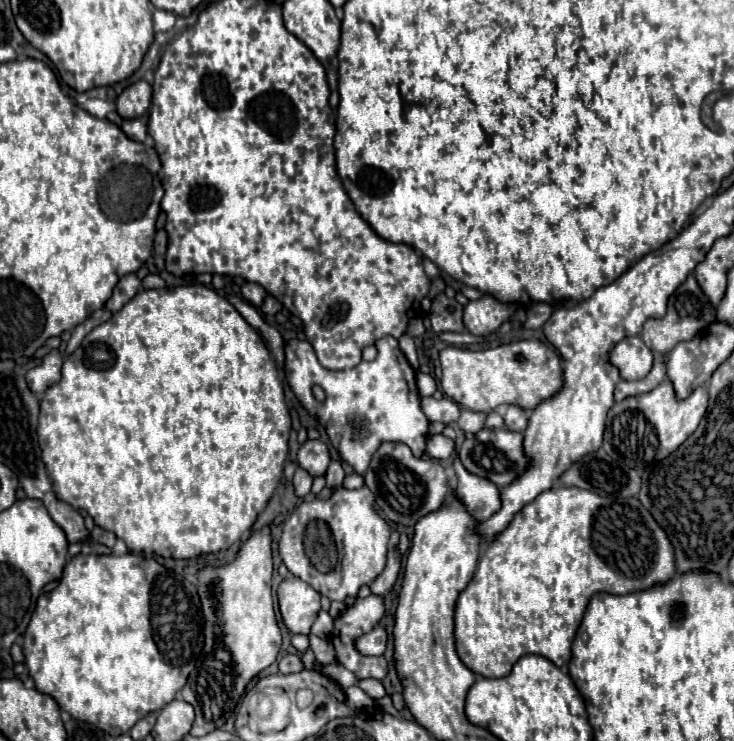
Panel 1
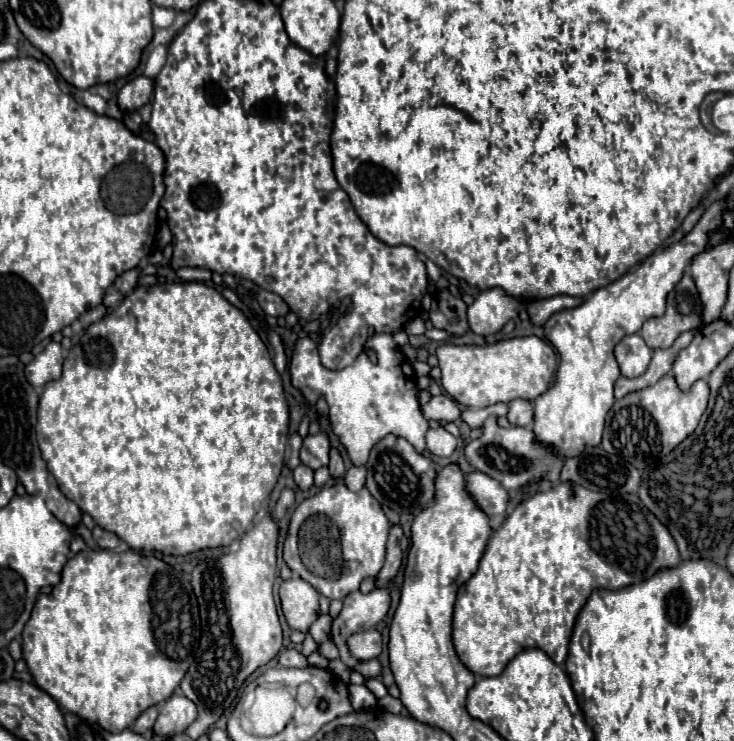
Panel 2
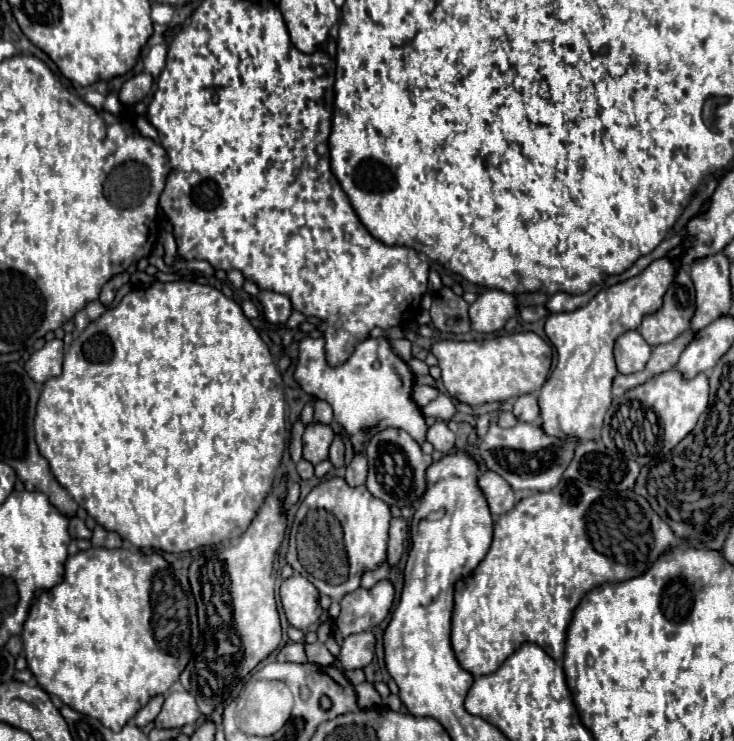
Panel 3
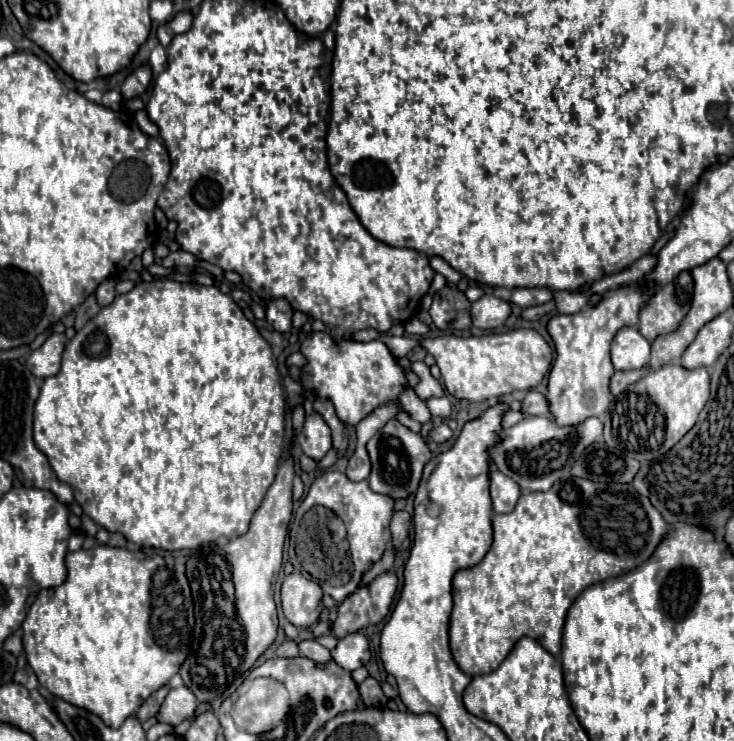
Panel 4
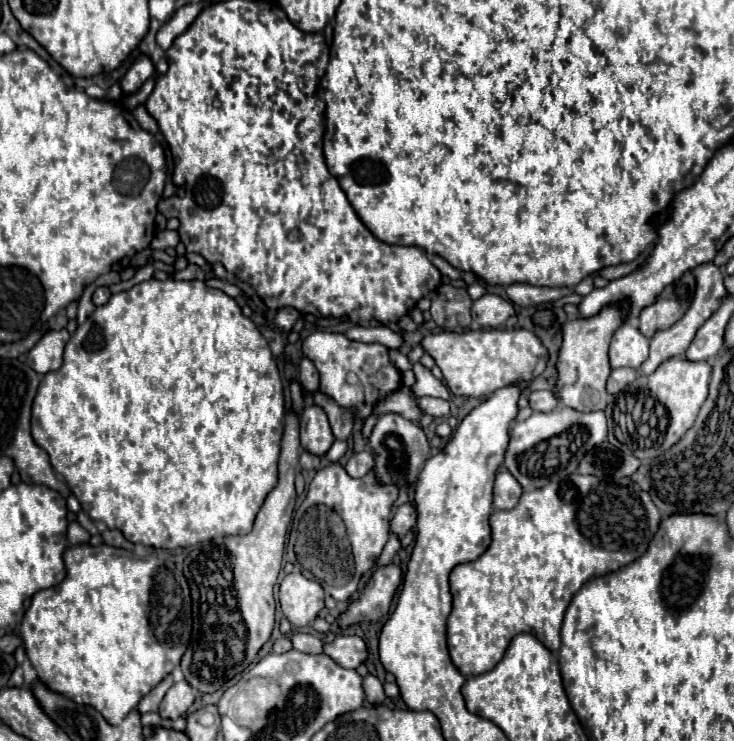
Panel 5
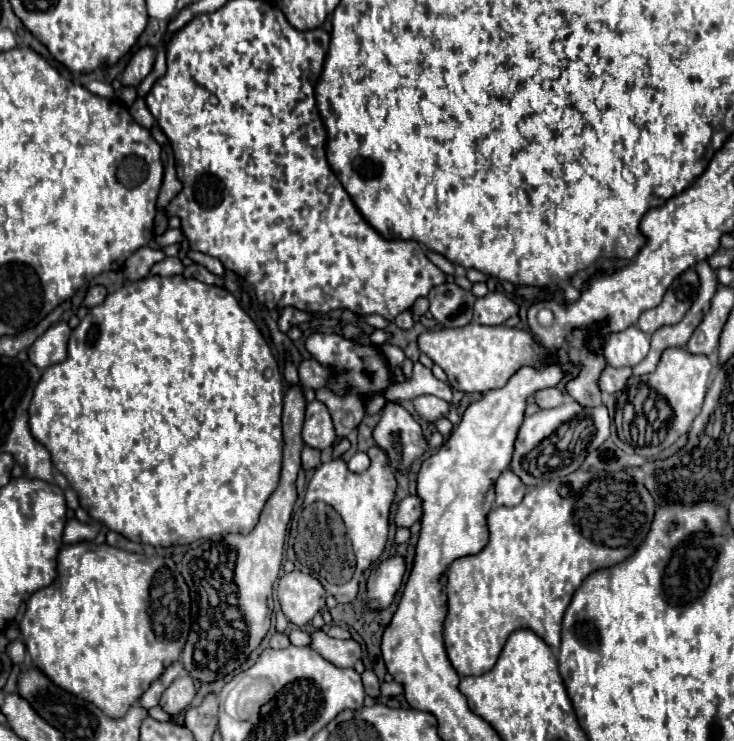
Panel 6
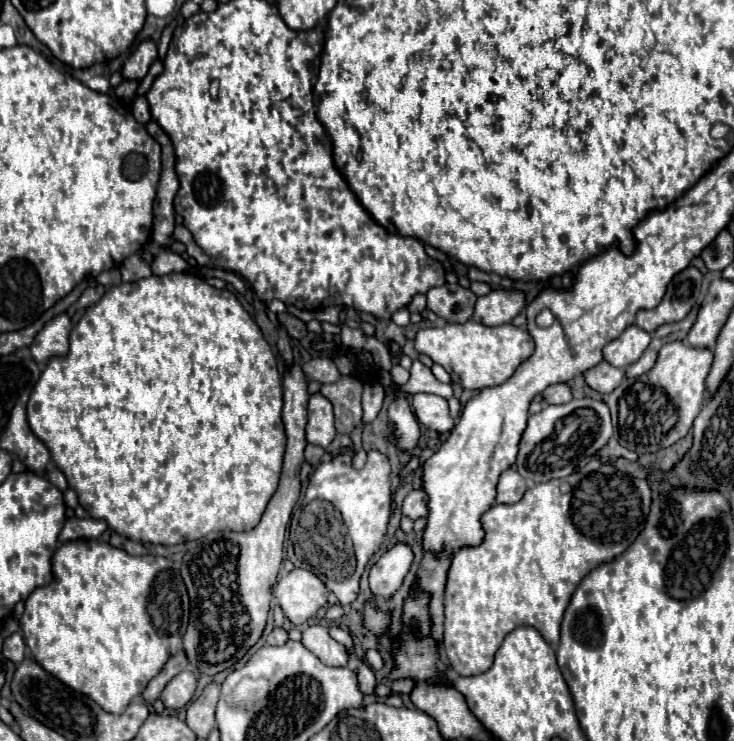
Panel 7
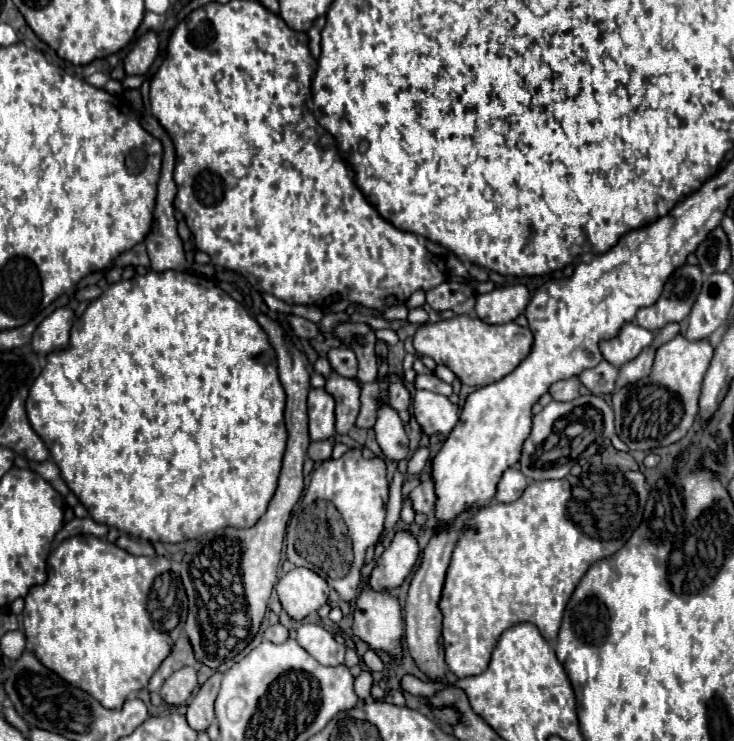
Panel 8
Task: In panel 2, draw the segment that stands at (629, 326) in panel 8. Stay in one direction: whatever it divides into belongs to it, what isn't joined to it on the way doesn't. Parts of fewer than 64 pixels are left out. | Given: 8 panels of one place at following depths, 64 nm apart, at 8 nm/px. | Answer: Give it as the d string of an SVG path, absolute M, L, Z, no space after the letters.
M628 334L624 336L624 340L620 340L616 344L616 360L620 364L620 372L626 378L634 378L646 372L648 364L650 364L650 348L644 344L644 340L638 334Z

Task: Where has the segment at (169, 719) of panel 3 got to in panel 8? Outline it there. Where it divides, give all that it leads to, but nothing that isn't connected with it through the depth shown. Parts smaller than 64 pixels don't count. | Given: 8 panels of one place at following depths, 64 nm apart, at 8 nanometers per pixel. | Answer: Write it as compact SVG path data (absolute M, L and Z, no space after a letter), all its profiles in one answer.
M192 666L180 668L162 684L160 696L162 696L164 702L178 706L178 704L182 704L182 702L186 702L190 698L196 684L198 684L196 682L196 670Z

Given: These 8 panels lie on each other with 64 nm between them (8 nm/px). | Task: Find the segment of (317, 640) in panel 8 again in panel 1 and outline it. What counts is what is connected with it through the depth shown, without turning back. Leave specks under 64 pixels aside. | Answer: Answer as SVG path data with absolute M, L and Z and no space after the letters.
M376 626L374 630L370 630L368 634L362 634L358 640L356 640L356 650L364 656L382 656L384 650L386 650L386 630Z

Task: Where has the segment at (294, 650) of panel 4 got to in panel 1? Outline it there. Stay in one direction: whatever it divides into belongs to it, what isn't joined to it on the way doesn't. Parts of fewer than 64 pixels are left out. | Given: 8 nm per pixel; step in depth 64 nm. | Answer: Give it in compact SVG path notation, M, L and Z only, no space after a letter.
M286 654L286 656L282 656L282 660L280 660L280 672L282 674L300 672L300 670L304 670L304 664L302 664L302 658L298 654Z

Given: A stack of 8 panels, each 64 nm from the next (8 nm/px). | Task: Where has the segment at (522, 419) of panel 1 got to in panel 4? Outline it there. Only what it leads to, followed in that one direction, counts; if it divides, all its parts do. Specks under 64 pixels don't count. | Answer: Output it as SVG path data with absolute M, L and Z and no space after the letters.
M530 390L522 400L522 412L526 412L528 416L546 416L550 412L548 398L542 392Z

